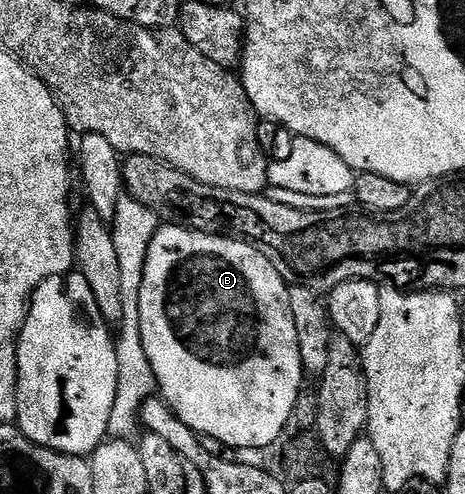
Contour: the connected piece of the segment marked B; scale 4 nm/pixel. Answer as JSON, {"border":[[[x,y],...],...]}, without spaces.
{"border":[[[173,223],[163,224],[160,228],[154,232],[154,238],[152,243],[148,247],[148,255],[146,256],[146,262],[142,268],[142,282],[140,283],[140,291],[138,292],[138,310],[140,311],[140,335],[144,339],[144,351],[148,355],[148,359],[152,363],[152,371],[156,375],[158,380],[157,392],[160,394],[165,404],[169,406],[171,412],[175,416],[179,417],[184,424],[190,429],[194,430],[196,434],[201,435],[203,438],[219,441],[223,447],[227,450],[235,451],[240,448],[264,448],[272,444],[273,441],[277,440],[279,436],[285,434],[286,425],[290,422],[290,416],[292,415],[292,407],[296,407],[296,399],[298,393],[304,388],[304,374],[302,372],[302,360],[300,359],[300,343],[298,342],[298,336],[296,335],[296,323],[292,323],[292,315],[290,314],[290,308],[286,302],[286,294],[288,292],[288,286],[282,277],[276,271],[276,267],[272,267],[270,260],[259,251],[255,245],[250,244],[245,239],[239,239],[237,236],[229,235],[230,237],[217,237],[217,232],[214,231],[203,231],[201,229],[191,229],[186,225],[175,225]]]}

